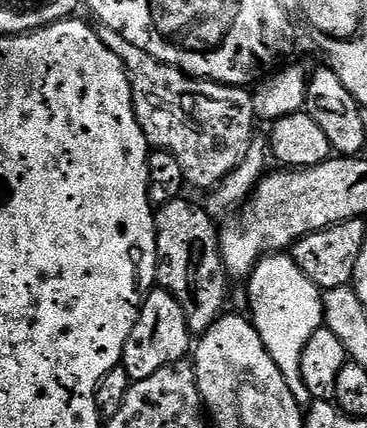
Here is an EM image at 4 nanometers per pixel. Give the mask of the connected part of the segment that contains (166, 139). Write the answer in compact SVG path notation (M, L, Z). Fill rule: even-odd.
M104 25L97 27L100 40L124 64L130 78L134 115L151 147L166 150L180 162L187 183L205 192L213 191L218 183L240 164L248 144L255 137L256 102L249 89L241 86L221 86L191 78L174 66L164 64L148 52L140 52L136 44L128 44L124 36Z

